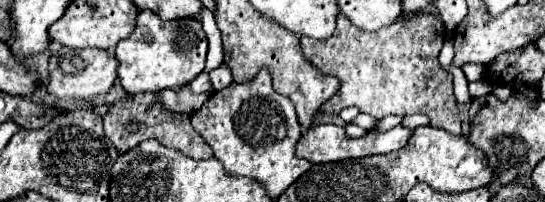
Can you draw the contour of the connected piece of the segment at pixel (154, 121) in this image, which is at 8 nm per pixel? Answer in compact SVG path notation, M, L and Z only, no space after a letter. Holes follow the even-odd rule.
M153 92L135 94L131 98L123 98L121 102L115 102L115 106L111 106L109 108L109 114L103 118L103 126L105 126L105 136L115 144L115 148L119 152L127 152L129 148L137 146L145 138L155 138L163 146L175 148L175 150L179 150L185 156L195 158L195 160L205 160L205 158L211 158L213 156L209 144L205 144L205 140L193 130L193 126L189 122L189 116L165 110L157 102L157 98L155 98ZM129 124L135 124L137 126L137 132L131 132L129 130Z

